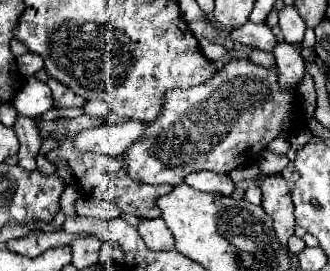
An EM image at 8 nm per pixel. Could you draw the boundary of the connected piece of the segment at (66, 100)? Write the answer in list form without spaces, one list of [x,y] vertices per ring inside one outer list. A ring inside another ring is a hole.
[[[48,80],[46,84],[50,86],[52,96],[54,96],[54,108],[68,110],[68,108],[84,106],[84,98],[76,98],[76,94],[72,94],[72,90],[68,90],[66,86],[60,86],[60,82],[56,82],[56,80]]]

